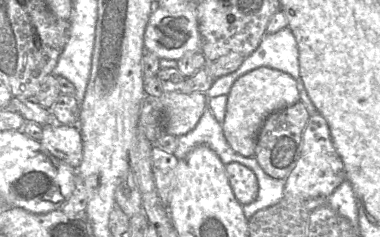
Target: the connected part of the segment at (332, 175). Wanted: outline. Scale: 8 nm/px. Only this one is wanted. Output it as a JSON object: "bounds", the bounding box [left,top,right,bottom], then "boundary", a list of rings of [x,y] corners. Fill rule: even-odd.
{"bounds":[283,112,344,200],"boundary":[[[319,112],[310,115],[303,132],[299,158],[285,179],[283,199],[302,198],[307,200],[318,196],[330,196],[344,179],[344,164],[335,149],[326,119]]]}

